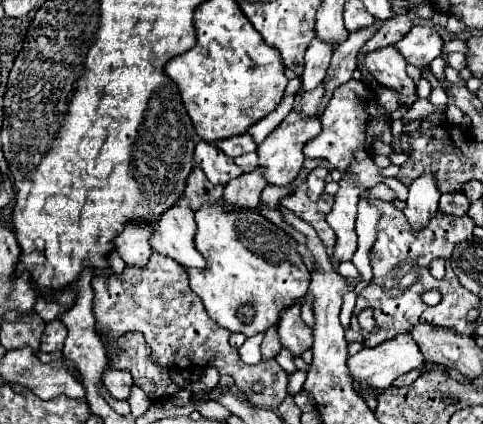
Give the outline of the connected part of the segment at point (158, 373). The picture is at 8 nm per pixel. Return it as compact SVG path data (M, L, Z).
M133 331L119 339L119 345L125 347L123 355L115 355L111 359L111 367L115 369L127 369L133 375L135 385L139 385L151 401L161 401L173 393L179 391L179 387L171 381L169 369L155 365L149 359L149 345L145 343L145 337L141 333Z

